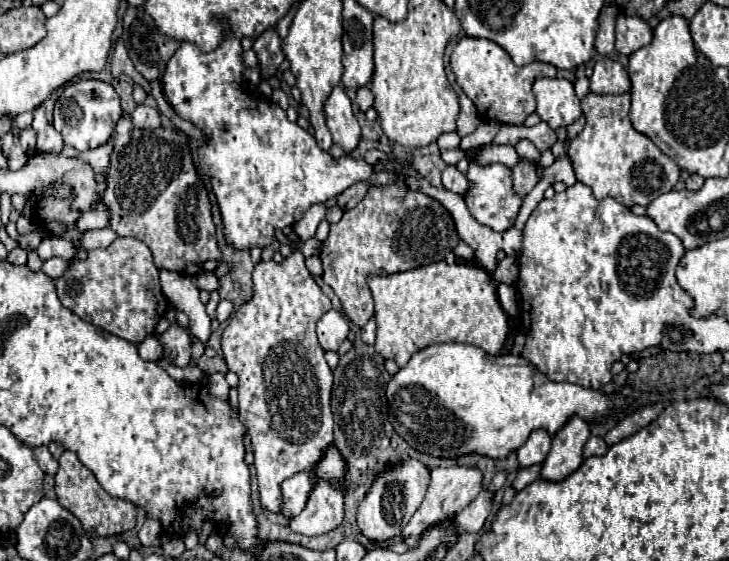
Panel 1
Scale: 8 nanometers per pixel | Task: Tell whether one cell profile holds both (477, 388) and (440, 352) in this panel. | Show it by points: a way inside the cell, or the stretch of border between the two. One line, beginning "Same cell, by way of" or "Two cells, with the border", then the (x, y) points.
Same cell, by way of (457, 355)

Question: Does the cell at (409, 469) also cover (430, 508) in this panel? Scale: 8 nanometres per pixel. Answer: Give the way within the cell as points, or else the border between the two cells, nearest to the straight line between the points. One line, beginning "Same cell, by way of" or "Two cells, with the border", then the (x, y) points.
Two cells, with the border (401, 536), (403, 529), (407, 526), (407, 523), (425, 498), (430, 485), (430, 470)

